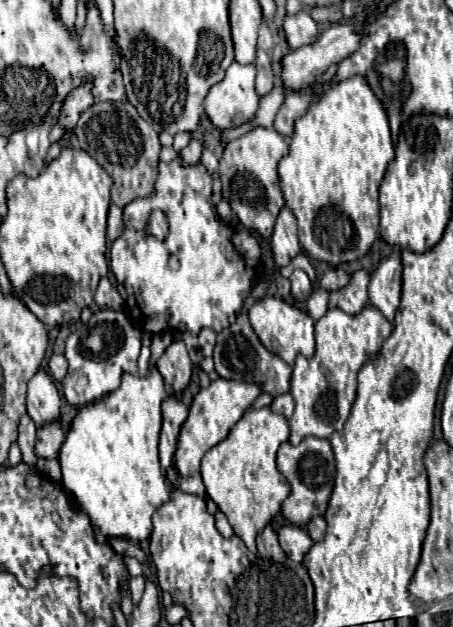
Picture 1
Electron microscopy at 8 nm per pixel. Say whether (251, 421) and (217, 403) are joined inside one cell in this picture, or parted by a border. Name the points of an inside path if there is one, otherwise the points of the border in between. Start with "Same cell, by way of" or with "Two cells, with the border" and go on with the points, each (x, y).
Two cells, with the border (200, 472), (204, 454), (224, 440), (230, 433), (230, 430), (240, 421), (244, 412), (252, 407)

